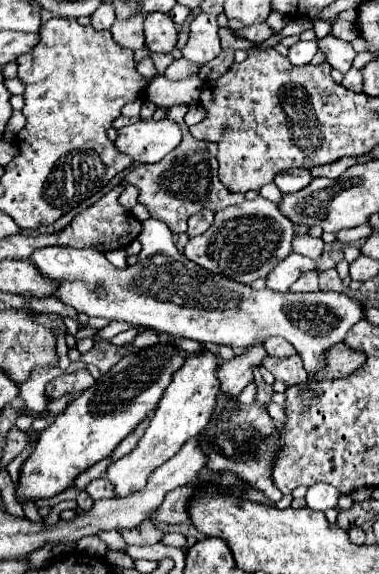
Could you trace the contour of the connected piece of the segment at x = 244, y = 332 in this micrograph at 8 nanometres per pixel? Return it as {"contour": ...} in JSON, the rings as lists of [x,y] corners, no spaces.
{"contour":[[[147,218],[141,224],[141,232],[137,238],[147,238],[147,248],[143,246],[137,258],[135,266],[127,266],[125,270],[117,270],[109,264],[109,260],[103,252],[89,248],[89,250],[77,250],[71,246],[47,246],[33,252],[29,258],[45,276],[51,276],[53,280],[59,280],[59,300],[77,308],[77,312],[83,312],[87,316],[101,316],[107,320],[125,320],[137,326],[145,326],[157,332],[165,332],[171,336],[183,336],[201,342],[203,346],[239,346],[249,348],[255,342],[265,342],[269,336],[283,336],[289,340],[297,354],[303,358],[307,374],[321,372],[325,362],[325,352],[343,342],[349,328],[357,322],[357,300],[343,294],[343,292],[309,292],[309,294],[277,294],[269,288],[253,290],[247,284],[239,284],[235,280],[227,280],[225,276],[211,274],[197,264],[191,264],[173,244],[171,230],[167,224],[155,218]]]}

